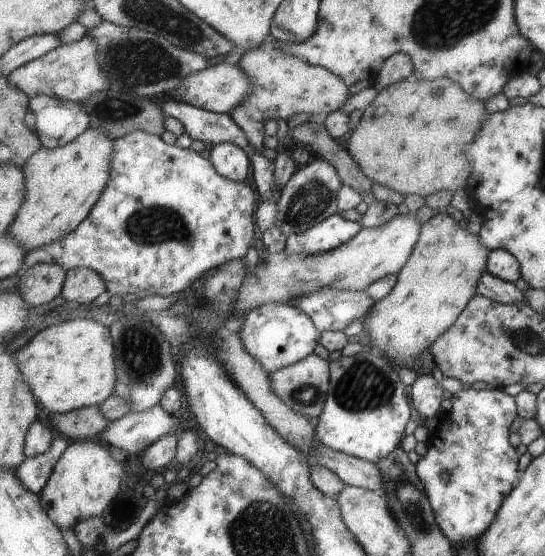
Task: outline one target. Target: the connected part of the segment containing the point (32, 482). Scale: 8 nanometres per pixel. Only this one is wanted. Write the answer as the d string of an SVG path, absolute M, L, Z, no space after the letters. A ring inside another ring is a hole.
M57 433L49 451L34 458L26 458L16 469L16 476L34 494L40 494L51 479L54 469L71 440Z

